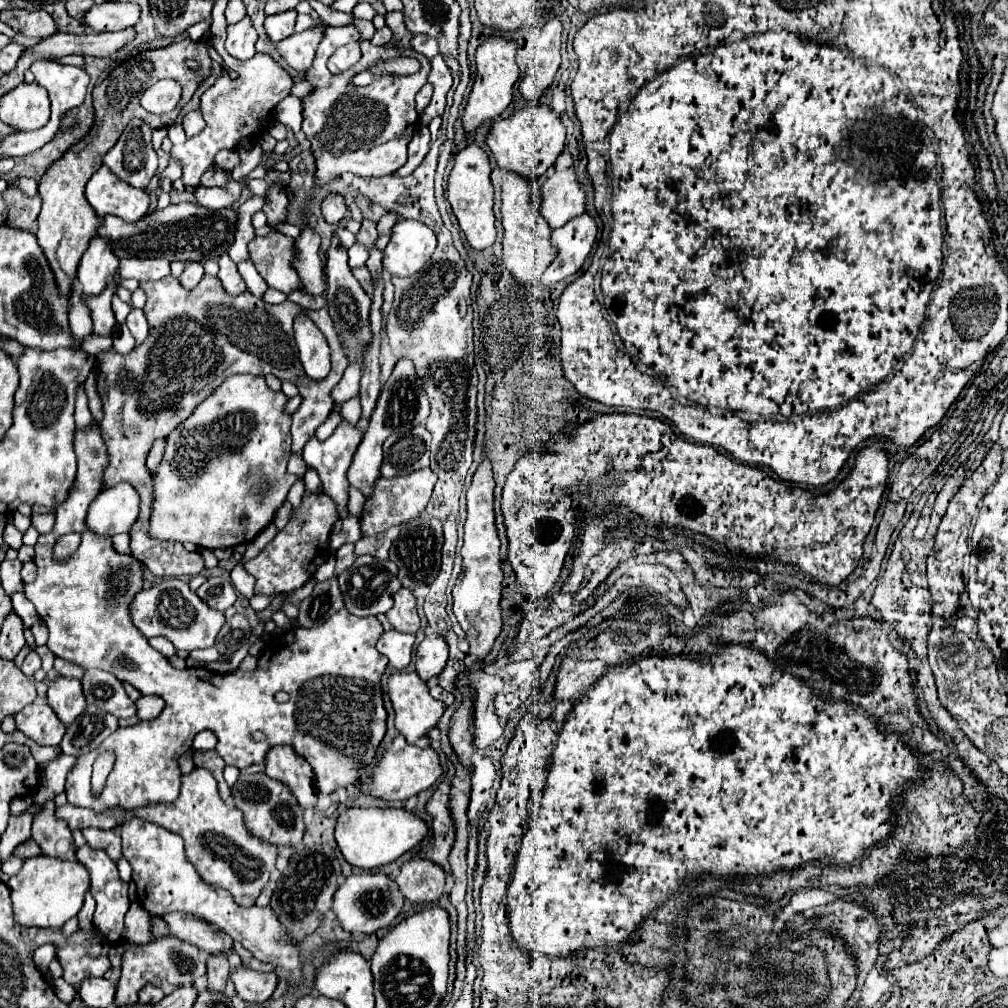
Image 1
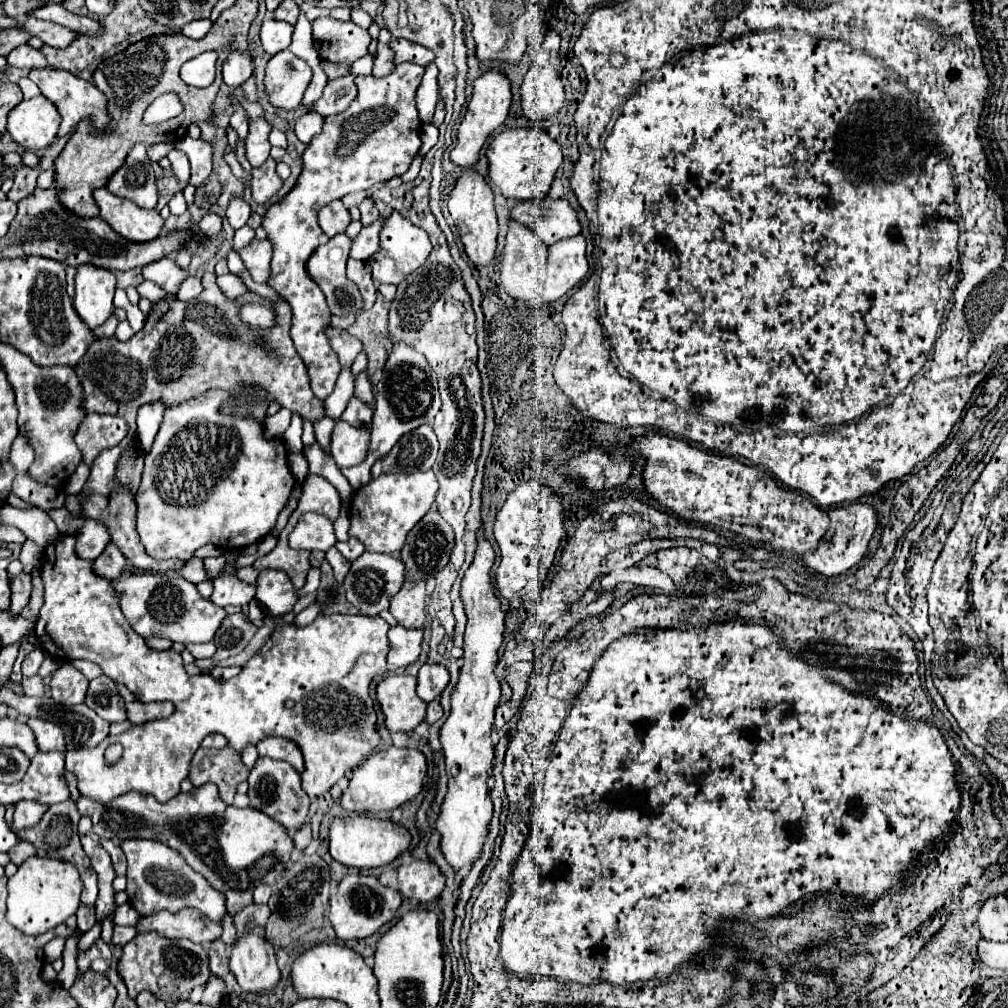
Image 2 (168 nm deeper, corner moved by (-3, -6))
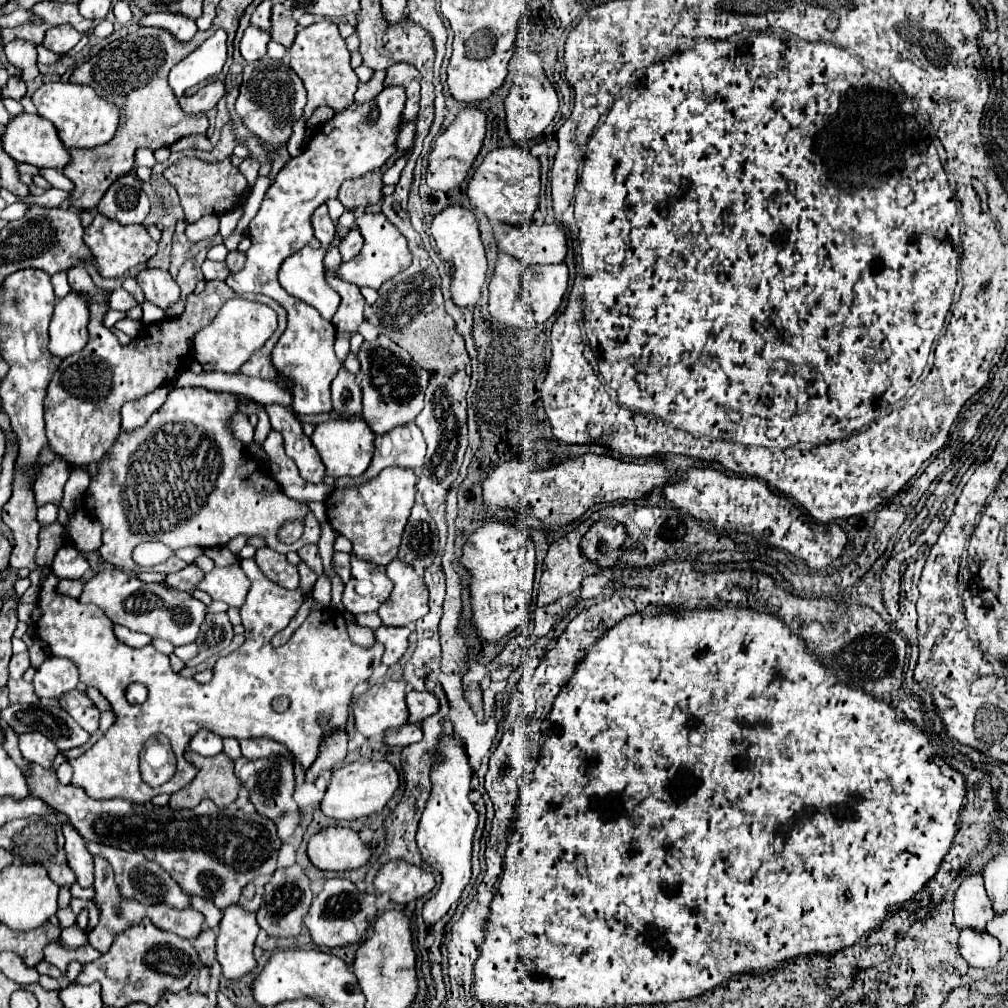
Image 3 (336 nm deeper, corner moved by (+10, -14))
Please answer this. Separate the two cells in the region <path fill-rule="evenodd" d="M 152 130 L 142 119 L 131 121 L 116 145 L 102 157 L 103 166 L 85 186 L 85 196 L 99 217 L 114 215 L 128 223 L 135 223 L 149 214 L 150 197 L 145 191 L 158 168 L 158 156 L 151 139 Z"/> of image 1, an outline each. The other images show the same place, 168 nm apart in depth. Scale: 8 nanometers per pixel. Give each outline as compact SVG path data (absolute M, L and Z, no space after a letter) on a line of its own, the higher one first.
M142 119L131 121L116 145L102 157L102 165L117 179L145 191L158 168L152 130Z
M101 166L88 180L85 196L99 217L114 215L135 223L150 212L148 193L117 179L105 166Z

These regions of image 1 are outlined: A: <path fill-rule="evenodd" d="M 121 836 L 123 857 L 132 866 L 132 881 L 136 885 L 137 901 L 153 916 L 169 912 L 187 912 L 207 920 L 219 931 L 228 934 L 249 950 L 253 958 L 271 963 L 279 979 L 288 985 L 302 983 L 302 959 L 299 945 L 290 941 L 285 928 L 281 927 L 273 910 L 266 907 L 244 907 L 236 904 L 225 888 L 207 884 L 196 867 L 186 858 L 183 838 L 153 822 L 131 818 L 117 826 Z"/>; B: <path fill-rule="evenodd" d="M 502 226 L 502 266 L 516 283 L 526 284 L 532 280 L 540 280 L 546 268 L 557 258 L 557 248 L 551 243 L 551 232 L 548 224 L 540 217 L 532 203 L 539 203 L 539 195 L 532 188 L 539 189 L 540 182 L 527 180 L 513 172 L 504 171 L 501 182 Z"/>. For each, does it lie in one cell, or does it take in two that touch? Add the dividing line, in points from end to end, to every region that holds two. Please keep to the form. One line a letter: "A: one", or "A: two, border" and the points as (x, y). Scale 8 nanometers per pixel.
A: one
B: one

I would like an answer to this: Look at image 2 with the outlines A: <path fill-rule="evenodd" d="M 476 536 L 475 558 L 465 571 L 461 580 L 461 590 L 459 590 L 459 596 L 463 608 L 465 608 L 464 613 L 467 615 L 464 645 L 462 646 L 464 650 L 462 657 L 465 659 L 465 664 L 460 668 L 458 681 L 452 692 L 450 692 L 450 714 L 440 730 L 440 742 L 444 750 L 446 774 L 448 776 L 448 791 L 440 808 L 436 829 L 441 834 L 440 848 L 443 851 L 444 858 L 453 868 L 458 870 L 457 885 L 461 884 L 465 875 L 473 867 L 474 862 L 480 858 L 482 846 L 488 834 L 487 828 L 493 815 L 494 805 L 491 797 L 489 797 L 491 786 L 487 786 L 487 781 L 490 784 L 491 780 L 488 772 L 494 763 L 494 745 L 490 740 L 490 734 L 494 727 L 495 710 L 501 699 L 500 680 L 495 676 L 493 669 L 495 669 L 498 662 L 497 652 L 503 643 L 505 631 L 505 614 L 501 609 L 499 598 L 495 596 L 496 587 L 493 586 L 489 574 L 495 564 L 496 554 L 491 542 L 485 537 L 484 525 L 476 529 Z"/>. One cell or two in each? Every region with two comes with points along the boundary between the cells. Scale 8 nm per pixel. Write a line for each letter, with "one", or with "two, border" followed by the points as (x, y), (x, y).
A: one

